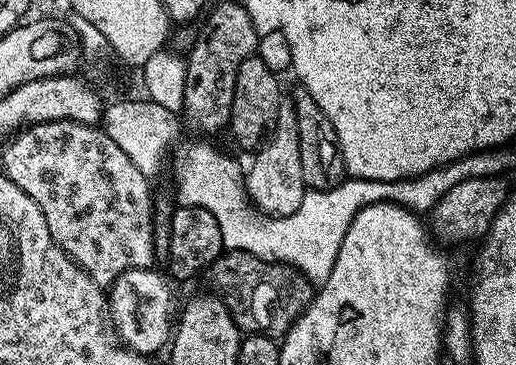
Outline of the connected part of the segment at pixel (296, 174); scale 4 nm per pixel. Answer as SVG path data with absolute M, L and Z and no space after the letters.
M280 102L275 129L271 132L269 141L258 148L254 155L255 160L245 167L248 200L268 217L293 213L301 205L301 197L305 190L301 177L301 155L297 145L294 102Z

